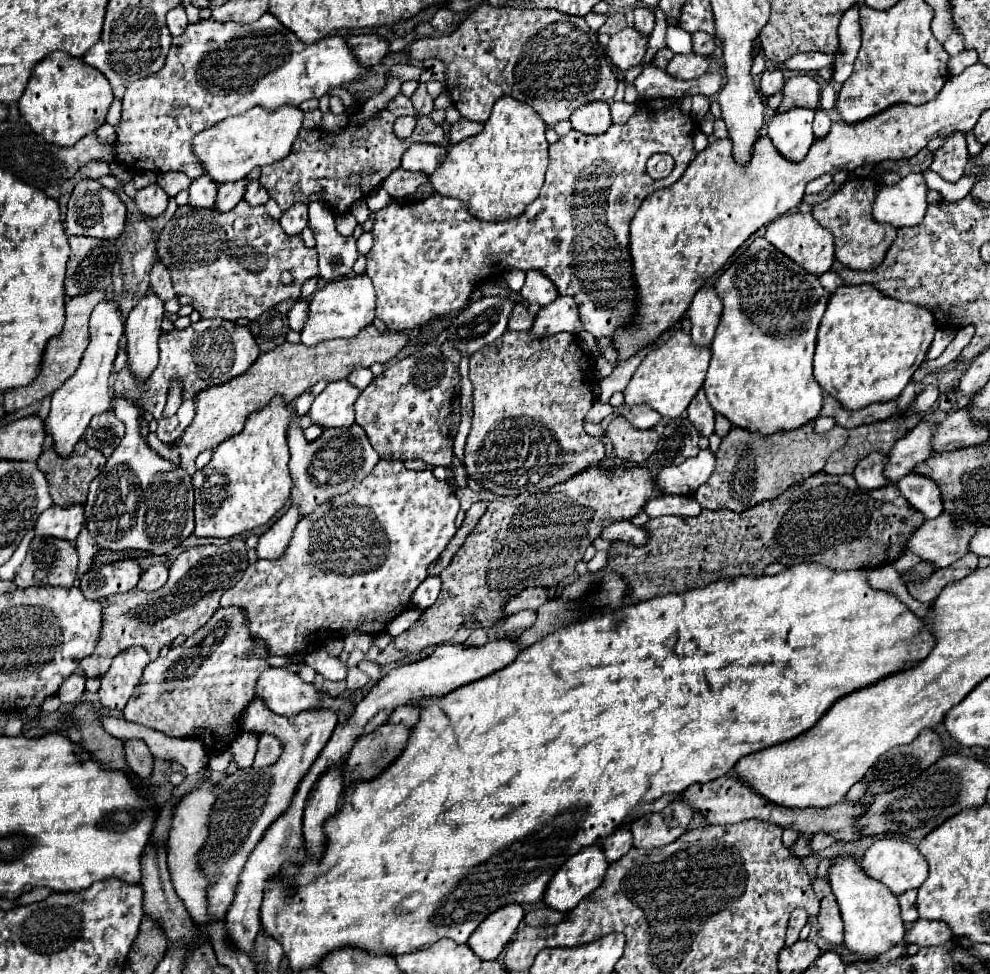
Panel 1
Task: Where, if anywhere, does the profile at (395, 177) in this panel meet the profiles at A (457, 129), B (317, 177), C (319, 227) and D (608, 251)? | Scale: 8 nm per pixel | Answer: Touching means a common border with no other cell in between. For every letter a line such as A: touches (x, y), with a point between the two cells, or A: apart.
A: apart
B: touches (389, 173)
C: apart
D: touches (397, 199)

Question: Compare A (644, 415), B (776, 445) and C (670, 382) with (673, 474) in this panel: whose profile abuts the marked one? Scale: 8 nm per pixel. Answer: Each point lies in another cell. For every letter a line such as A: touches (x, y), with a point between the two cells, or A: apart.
A: apart
B: touches (709, 475)
C: apart

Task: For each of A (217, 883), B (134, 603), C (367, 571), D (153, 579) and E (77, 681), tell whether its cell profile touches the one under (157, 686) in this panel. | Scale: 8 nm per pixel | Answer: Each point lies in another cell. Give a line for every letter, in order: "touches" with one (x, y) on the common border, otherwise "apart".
A: touches (243, 712)
B: touches (205, 623)
C: touches (248, 628)
D: apart
E: apart

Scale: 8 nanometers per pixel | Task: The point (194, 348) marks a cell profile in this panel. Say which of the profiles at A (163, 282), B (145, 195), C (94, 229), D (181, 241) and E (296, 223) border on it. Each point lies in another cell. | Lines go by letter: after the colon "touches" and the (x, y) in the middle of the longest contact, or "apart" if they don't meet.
A: apart
B: apart
C: apart
D: touches (219, 317)
E: apart

